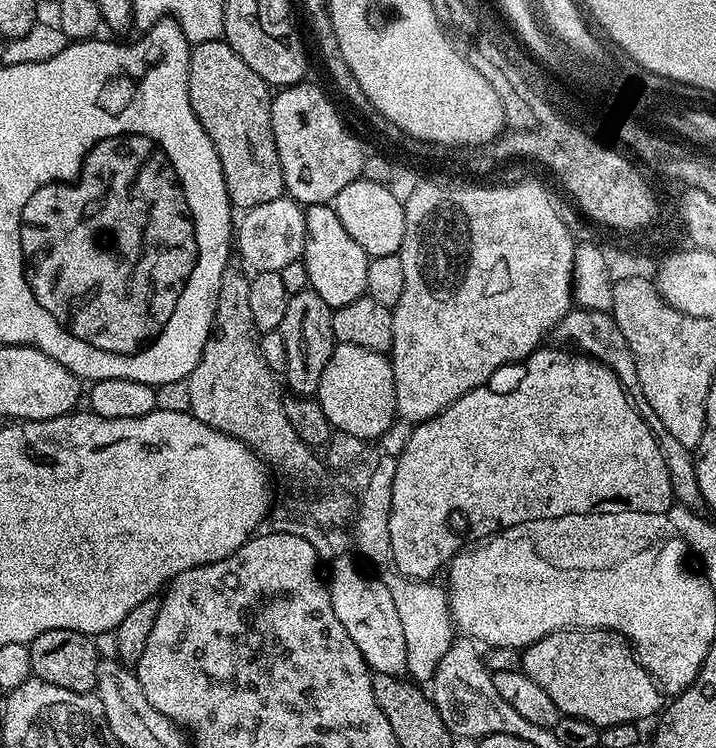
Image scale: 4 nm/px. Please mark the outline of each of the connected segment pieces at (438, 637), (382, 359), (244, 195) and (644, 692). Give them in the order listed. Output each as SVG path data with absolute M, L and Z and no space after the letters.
M428 582L423 586L404 584L395 585L392 597L394 607L398 610L398 618L402 622L402 634L406 634L407 675L413 681L428 682L431 681L439 660L454 641L454 625L448 611L448 597L445 589L441 585L439 588L436 582Z
M337 344L330 354L330 362L322 370L322 378L318 382L318 390L314 397L322 406L322 414L332 423L336 432L345 432L362 442L376 440L397 419L396 395L394 394L394 370L392 361L383 352L366 350L366 346L350 346Z
M223 39L211 40L195 45L187 57L190 70L186 77L190 106L202 122L202 130L214 142L214 150L218 154L218 162L222 166L222 174L226 182L228 199L236 210L247 210L254 206L262 206L262 202L274 202L285 195L286 189L282 178L282 166L278 158L278 146L274 142L272 129L272 98L270 86Z
M573 628L562 632L549 632L548 635L537 638L533 644L529 644L527 648L523 649L520 658L520 667L538 686L542 686L542 690L546 690L546 695L553 700L554 706L558 706L561 716L573 716L576 720L585 720L598 729L612 727L618 723L635 724L643 722L642 720L650 719L656 711L657 715L662 708L662 703L660 704L660 699L662 699L660 687L652 679L652 675L641 666L639 658L632 651L632 645L619 632L610 632L606 628Z

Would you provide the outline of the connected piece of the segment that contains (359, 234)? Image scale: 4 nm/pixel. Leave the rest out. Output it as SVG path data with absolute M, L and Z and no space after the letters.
M363 178L350 182L343 190L338 190L334 207L342 226L346 226L346 234L362 246L365 254L374 256L395 256L402 246L402 238L406 234L406 218L397 198L391 194L391 187Z

